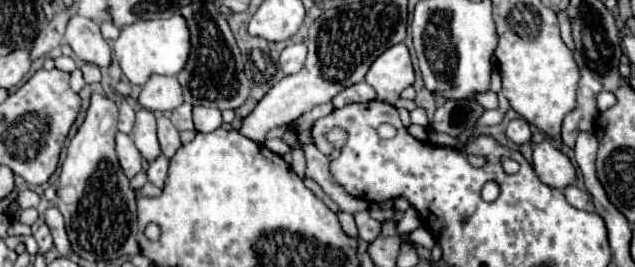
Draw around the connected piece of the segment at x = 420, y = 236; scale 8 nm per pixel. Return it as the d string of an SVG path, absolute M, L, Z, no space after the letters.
M420 227L420 229L412 231L408 239L410 239L414 245L422 245L422 247L428 247L428 249L432 249L432 247L436 245L436 241L434 241L432 233L430 233L428 229L424 229L424 227Z

